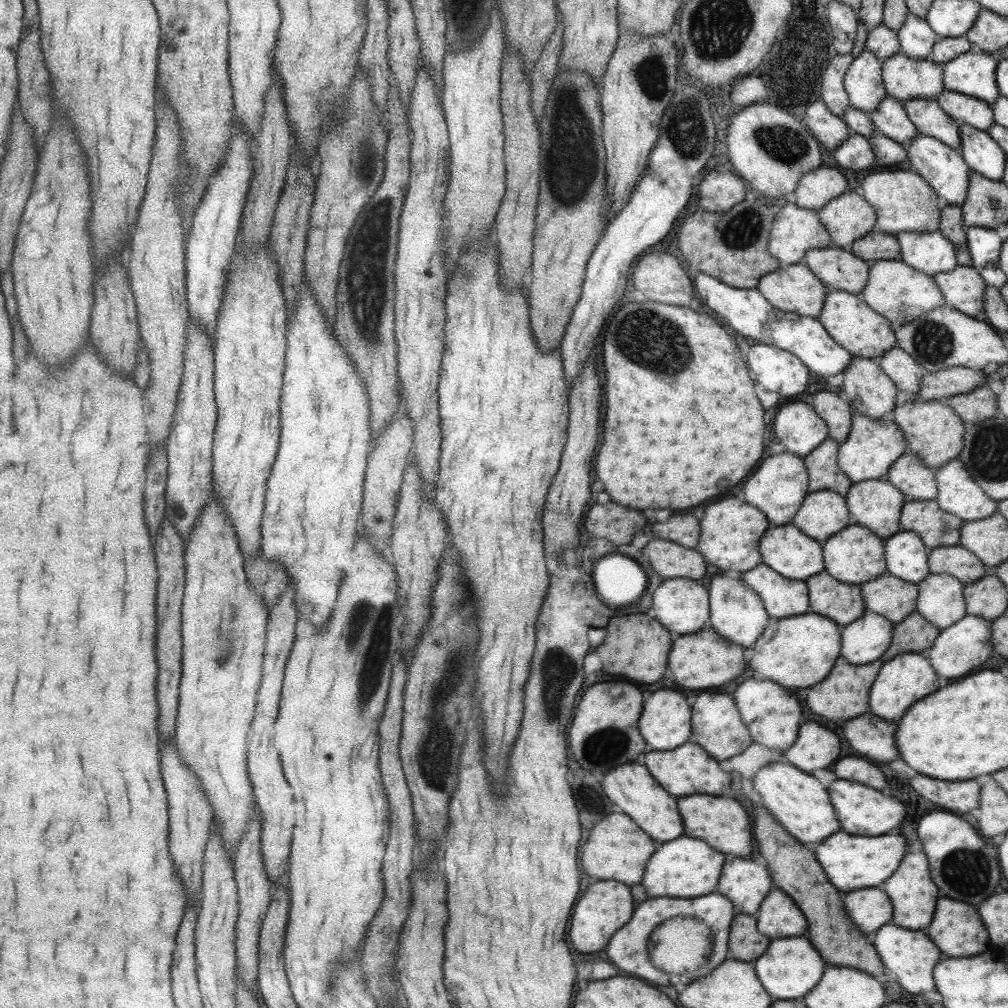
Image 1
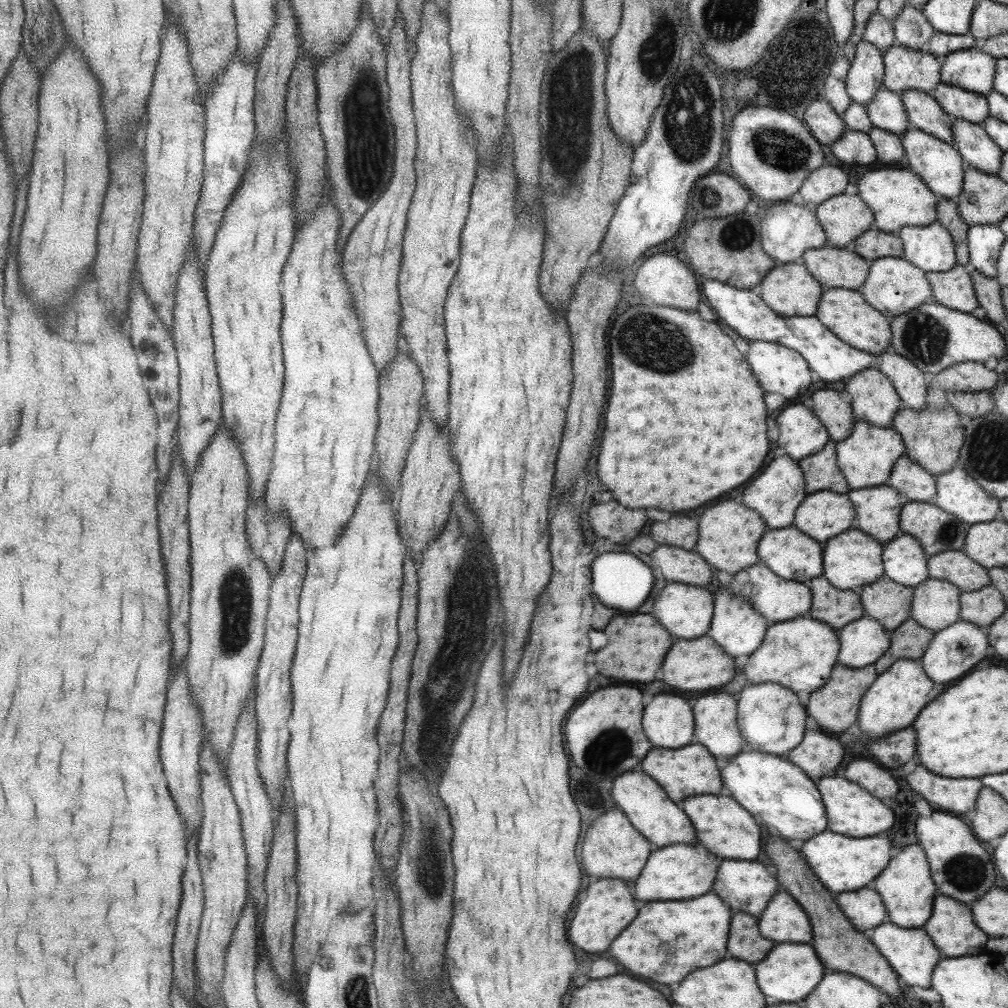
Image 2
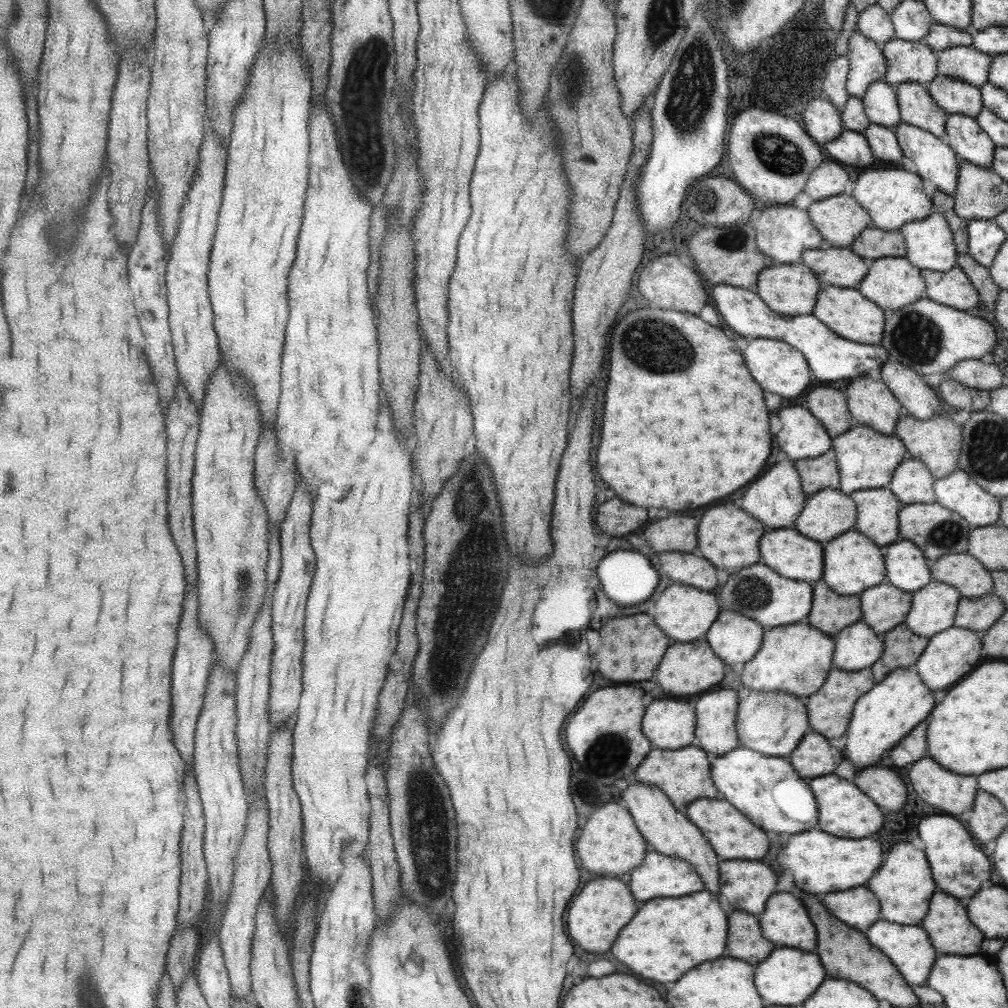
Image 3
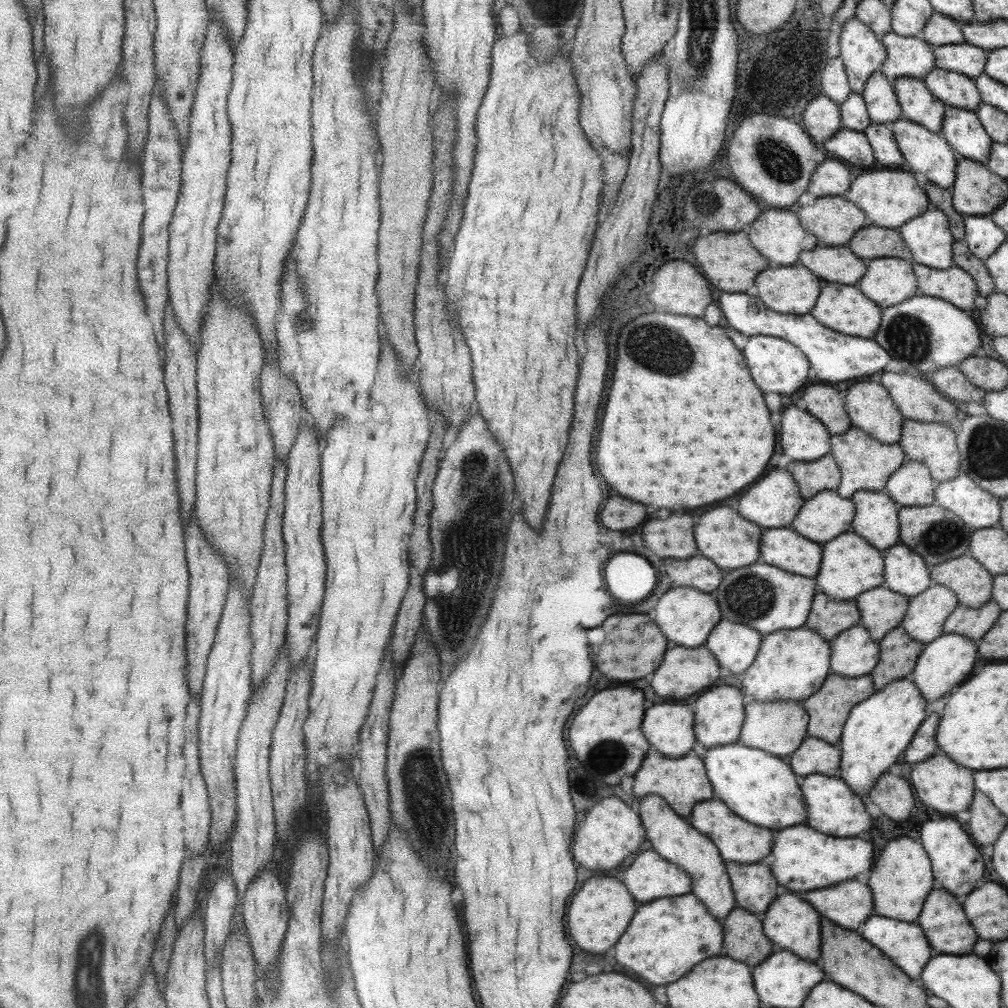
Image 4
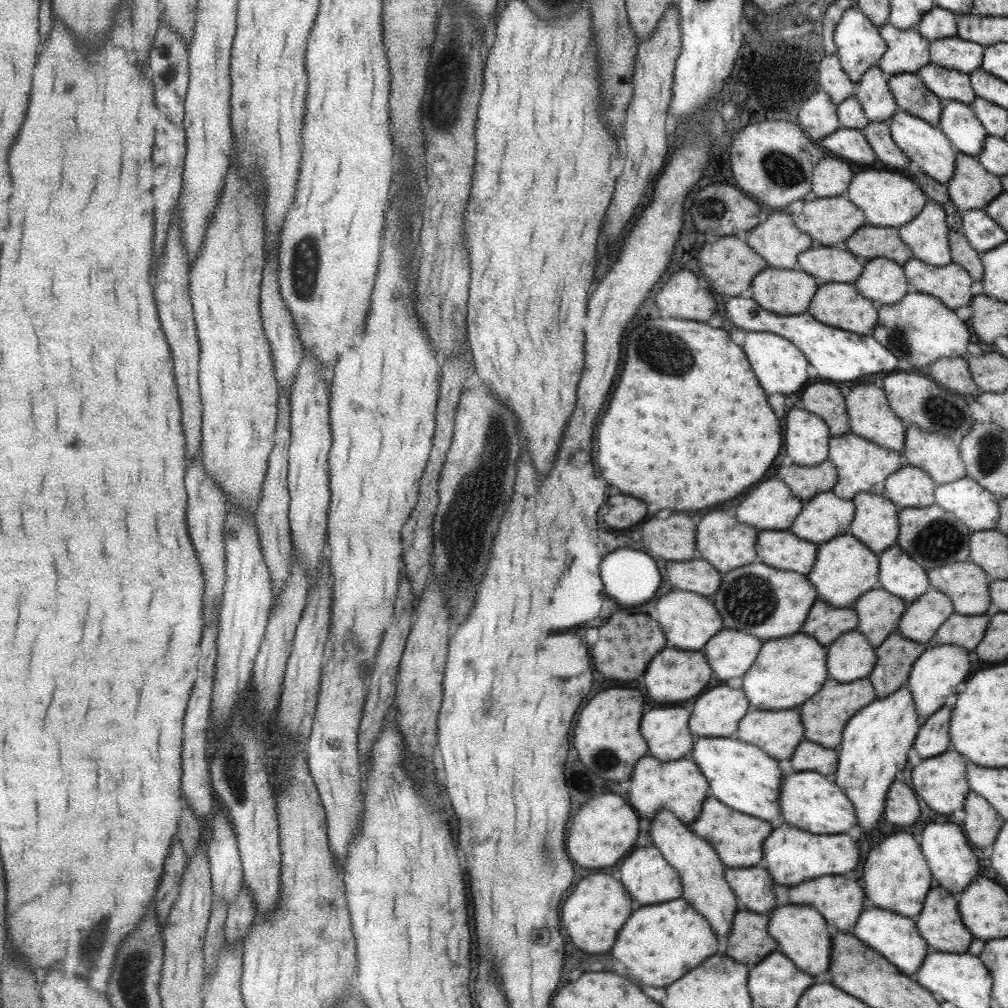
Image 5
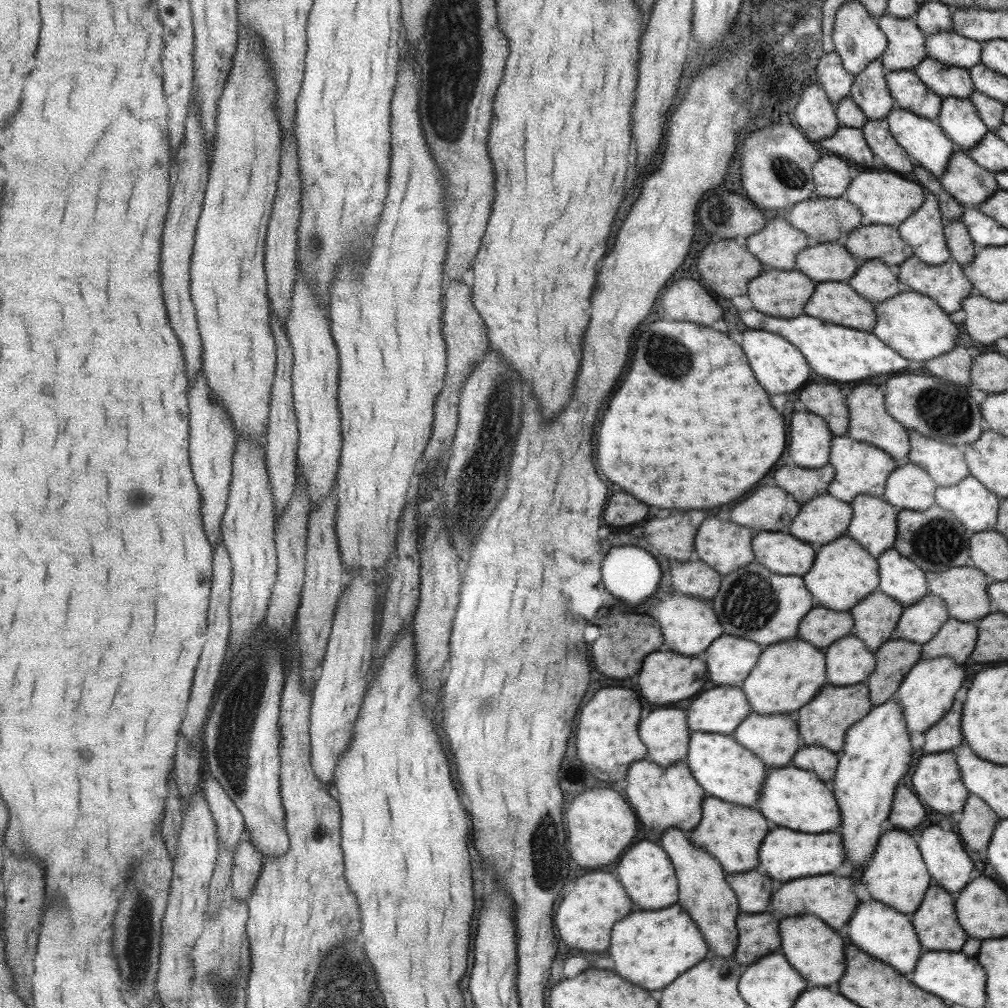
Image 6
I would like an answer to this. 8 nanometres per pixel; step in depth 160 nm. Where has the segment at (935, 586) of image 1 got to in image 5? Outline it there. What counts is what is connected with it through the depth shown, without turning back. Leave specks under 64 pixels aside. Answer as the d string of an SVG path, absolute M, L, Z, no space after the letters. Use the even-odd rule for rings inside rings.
M929 587L919 598L905 605L896 632L913 642L926 644L941 623L953 613L951 599L944 592Z

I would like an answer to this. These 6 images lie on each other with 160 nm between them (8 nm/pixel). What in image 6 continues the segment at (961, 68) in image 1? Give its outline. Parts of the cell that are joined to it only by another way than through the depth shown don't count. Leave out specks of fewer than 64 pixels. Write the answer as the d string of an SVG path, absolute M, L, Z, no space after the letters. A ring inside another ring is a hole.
M939 31L928 34L924 40L926 57L947 66L970 69L980 63L980 52L984 41L977 42L959 36L955 31Z

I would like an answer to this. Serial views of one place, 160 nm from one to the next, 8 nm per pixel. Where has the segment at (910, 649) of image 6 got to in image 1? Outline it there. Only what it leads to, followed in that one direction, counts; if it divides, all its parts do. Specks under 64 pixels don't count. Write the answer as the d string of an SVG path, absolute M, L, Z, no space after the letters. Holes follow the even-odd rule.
M910 612L901 622L894 624L892 639L883 653L882 662L905 651L926 653L939 631L940 628L926 621L922 614Z

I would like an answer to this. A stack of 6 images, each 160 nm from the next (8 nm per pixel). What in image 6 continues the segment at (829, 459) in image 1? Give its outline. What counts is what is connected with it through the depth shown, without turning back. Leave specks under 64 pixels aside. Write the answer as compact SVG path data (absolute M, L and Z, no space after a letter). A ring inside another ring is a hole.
M827 463L818 469L806 469L800 466L781 466L775 470L775 484L783 488L798 503L804 504L814 496L827 493L829 483L833 481L834 468Z

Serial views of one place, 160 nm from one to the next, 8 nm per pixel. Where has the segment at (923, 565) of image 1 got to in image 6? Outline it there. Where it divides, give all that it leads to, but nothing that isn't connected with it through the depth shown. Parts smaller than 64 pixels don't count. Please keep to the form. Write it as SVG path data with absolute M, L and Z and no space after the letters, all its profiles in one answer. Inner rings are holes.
M893 547L884 550L876 561L879 576L877 590L902 604L903 608L915 604L928 593L924 570Z

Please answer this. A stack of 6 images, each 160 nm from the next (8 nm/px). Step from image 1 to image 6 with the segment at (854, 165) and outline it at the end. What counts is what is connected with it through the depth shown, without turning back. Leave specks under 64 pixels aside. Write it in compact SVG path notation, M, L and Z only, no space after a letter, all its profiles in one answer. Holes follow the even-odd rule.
M849 126L838 127L829 138L814 142L823 153L833 154L857 164L863 164L863 169L871 169L873 153L865 142L863 131Z

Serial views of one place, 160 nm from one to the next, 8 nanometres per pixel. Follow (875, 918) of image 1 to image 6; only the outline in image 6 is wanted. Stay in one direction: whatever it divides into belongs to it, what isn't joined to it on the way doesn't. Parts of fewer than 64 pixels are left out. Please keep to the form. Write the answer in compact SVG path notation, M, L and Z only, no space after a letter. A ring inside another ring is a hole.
M823 874L815 878L795 878L791 882L785 882L779 890L775 890L771 902L782 916L812 914L837 931L843 924L848 924L851 914L859 903L855 893L851 891L851 886L853 886L851 878L833 874Z

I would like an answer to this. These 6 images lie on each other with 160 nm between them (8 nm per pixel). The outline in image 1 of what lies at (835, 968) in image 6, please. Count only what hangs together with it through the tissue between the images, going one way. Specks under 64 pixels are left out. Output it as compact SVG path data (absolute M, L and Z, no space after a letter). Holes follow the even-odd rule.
M777 887L769 889L757 912L757 930L771 940L776 938L807 937L807 921L790 896Z

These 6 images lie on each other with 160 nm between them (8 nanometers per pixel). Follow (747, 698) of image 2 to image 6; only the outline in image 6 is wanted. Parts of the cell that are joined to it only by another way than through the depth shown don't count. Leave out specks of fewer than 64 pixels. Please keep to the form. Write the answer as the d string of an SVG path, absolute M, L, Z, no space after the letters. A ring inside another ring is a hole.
M750 712L735 728L731 736L737 743L750 750L760 760L763 760L767 766L787 766L789 760L793 758L795 752L802 745L798 724L790 713L763 716Z

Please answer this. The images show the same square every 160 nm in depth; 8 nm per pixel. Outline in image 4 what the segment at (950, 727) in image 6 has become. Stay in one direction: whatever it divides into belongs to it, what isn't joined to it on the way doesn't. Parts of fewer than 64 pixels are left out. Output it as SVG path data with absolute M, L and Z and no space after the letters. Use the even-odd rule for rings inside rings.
M929 713L921 722L920 727L915 731L911 742L903 751L903 762L914 764L939 753L935 746L935 729L939 722L939 714Z

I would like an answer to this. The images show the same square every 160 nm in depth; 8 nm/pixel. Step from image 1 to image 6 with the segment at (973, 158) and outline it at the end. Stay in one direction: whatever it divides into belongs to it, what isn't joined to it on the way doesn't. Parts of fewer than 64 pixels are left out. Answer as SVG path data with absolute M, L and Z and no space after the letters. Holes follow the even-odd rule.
M942 97L936 119L958 150L973 148L988 131L968 98Z

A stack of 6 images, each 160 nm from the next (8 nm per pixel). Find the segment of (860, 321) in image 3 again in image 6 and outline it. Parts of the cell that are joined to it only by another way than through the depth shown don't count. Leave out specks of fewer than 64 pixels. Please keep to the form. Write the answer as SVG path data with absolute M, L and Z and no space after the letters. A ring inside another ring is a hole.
M847 282L816 283L803 313L831 324L863 331L871 331L876 321L874 304L859 296Z

